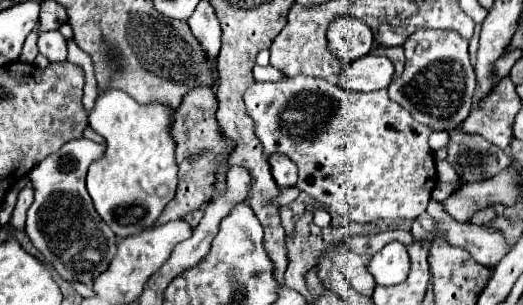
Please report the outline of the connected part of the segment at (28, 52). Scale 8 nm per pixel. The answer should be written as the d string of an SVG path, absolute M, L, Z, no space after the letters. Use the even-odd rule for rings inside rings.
M35 29L35 31L31 31L31 35L27 37L27 41L25 41L25 45L23 45L23 51L21 51L21 57L19 57L19 61L23 61L23 63L33 63L35 57L37 57L37 37L39 37L39 31Z

